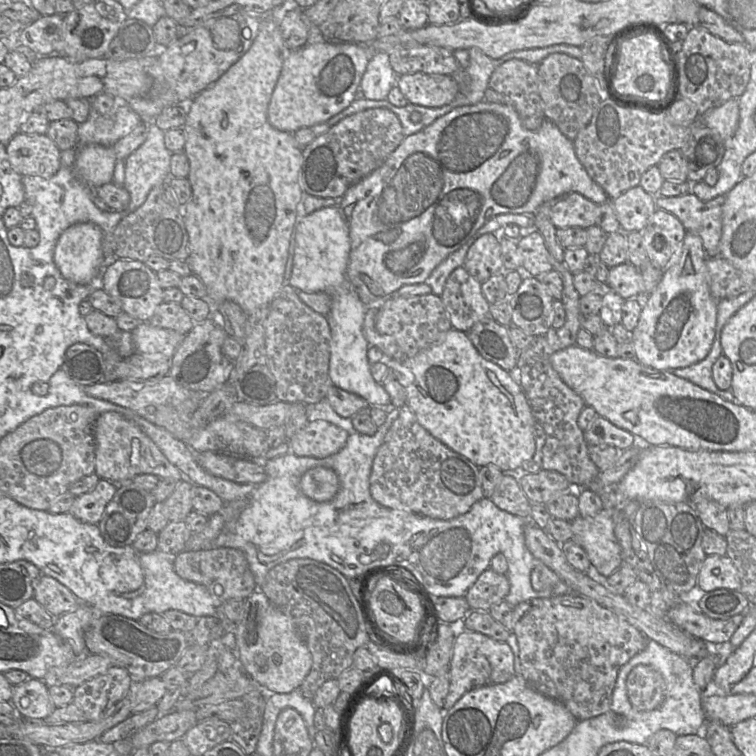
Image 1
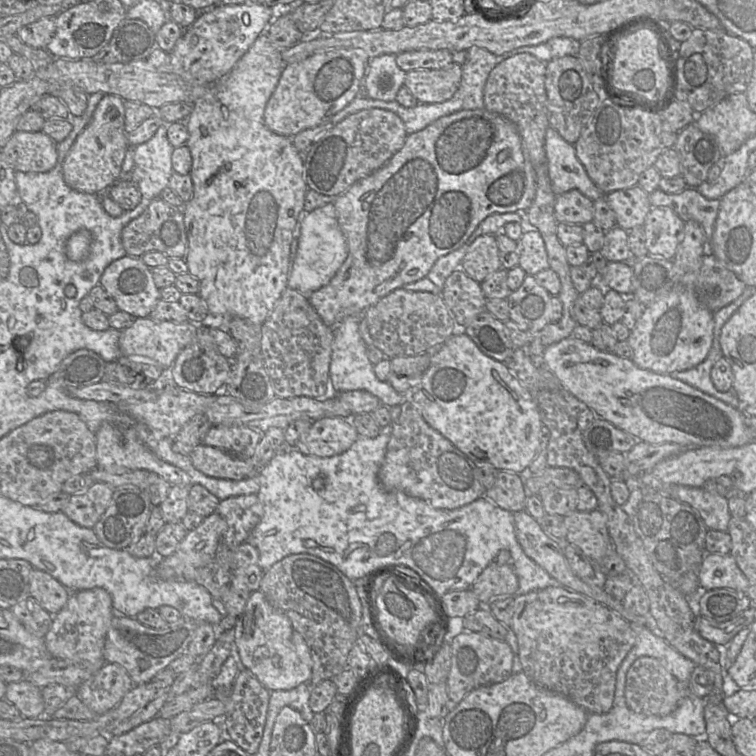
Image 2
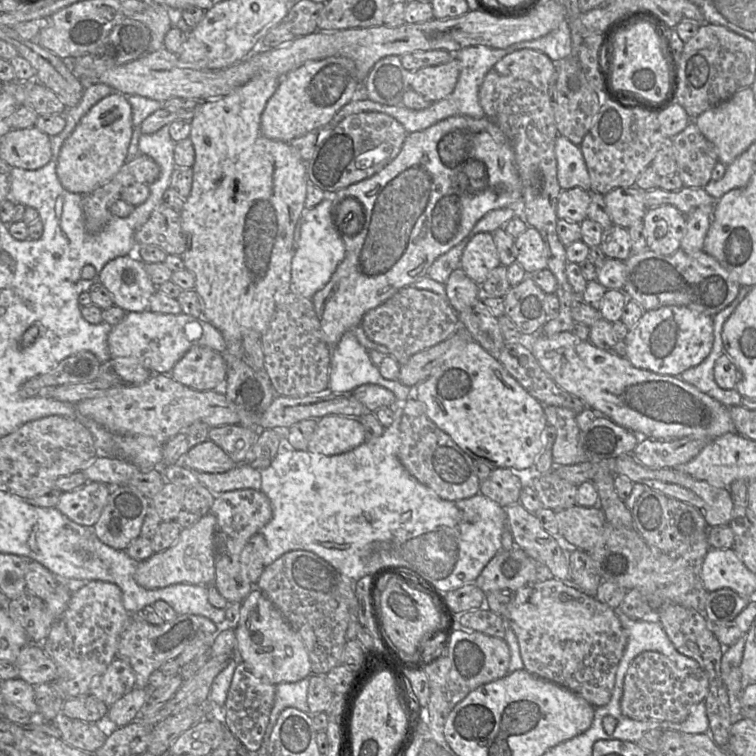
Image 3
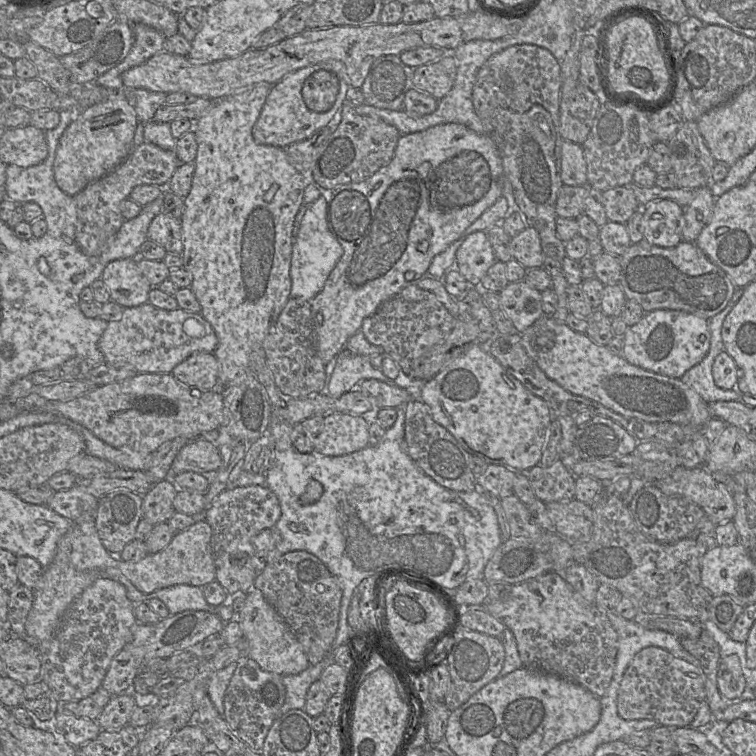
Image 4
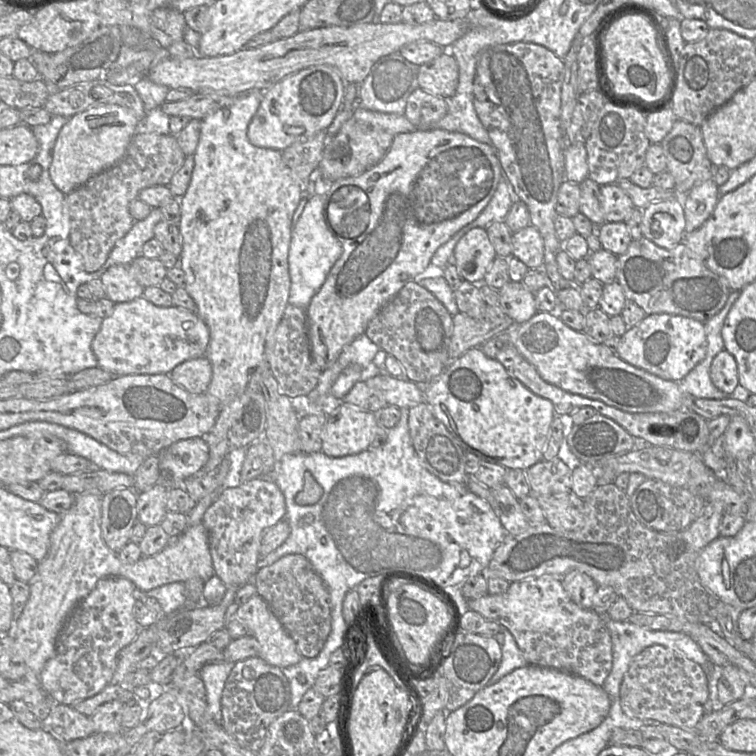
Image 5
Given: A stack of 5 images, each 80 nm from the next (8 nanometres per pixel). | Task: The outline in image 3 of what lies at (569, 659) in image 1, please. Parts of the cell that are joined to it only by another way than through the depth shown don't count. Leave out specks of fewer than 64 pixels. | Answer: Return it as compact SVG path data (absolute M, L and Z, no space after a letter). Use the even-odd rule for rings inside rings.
M551 578L528 583L514 592L505 623L517 637L524 668L529 673L579 695L593 707L605 706L611 698L618 664L627 644L616 610L577 589L572 582Z

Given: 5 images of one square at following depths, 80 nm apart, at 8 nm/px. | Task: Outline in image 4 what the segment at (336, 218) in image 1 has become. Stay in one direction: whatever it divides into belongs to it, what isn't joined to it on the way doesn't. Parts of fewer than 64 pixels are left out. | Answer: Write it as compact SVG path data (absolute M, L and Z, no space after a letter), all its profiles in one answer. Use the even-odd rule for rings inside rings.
M321 195L308 205L298 233L293 240L290 264L290 297L311 301L322 290L342 254L343 249L327 222L327 201ZM343 349L329 368L326 392L332 397L339 397L356 388L363 380L371 378L400 386L395 379L390 379L381 369L374 367L370 357Z

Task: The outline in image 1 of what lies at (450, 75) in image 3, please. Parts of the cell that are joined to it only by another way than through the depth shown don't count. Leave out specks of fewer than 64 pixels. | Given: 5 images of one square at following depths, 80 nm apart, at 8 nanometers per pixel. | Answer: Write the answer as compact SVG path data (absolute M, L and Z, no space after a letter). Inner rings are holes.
M404 74L398 78L396 86L409 103L428 108L448 105L459 93L456 80L443 74Z

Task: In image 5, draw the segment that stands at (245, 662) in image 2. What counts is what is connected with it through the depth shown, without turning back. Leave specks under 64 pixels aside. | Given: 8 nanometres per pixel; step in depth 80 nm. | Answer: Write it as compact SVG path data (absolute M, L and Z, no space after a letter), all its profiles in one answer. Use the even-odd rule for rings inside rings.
M258 594L238 607L235 618L239 619L248 629L248 634L258 641L258 656L269 665L283 669L302 659L295 641Z

